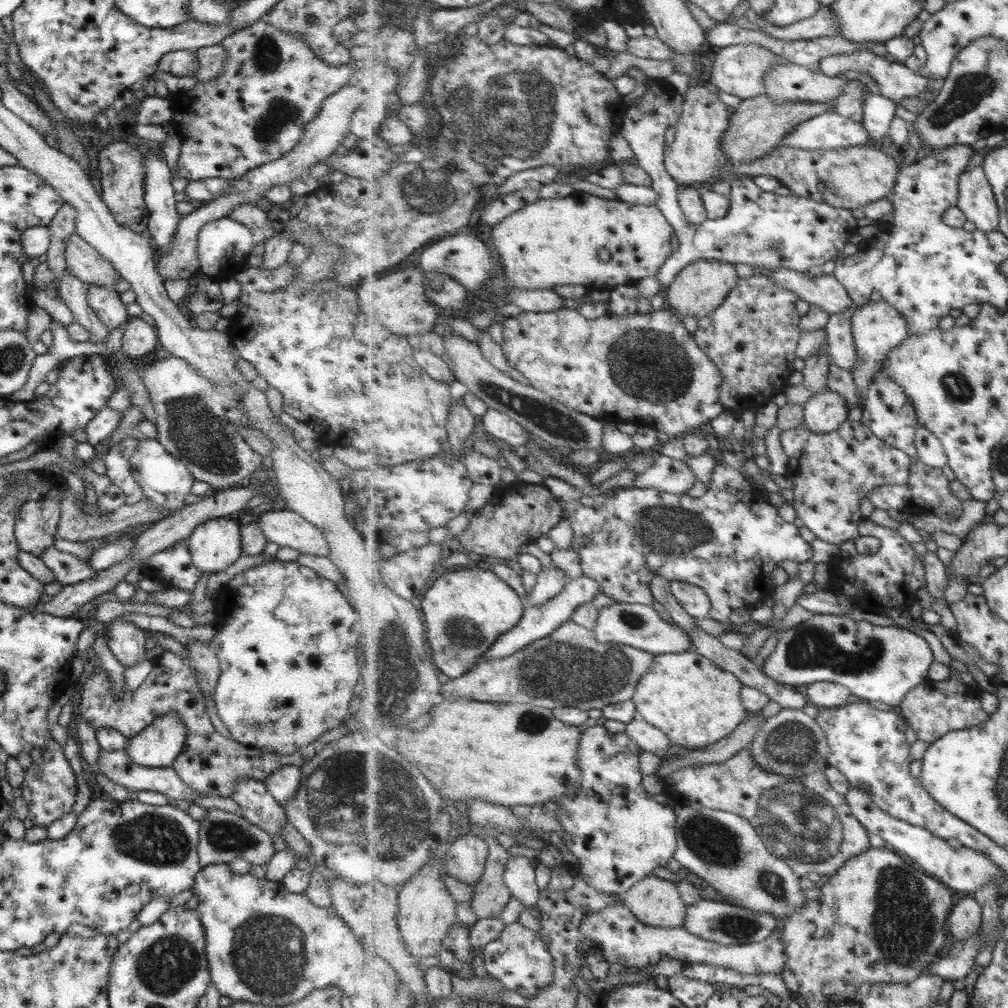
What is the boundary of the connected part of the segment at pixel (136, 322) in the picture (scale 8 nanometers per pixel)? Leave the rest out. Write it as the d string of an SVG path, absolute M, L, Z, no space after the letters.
M131 317L125 323L120 352L132 358L150 353L157 344L156 330L145 317Z

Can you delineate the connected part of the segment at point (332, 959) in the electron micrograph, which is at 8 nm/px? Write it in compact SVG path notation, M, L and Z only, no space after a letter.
M217 863L200 867L195 875L193 886L193 892L195 898L197 898L197 905L194 911L203 929L203 938L205 941L204 955L207 961L210 983L215 986L221 996L227 996L227 998L231 998L232 1001L243 1001L261 1006L279 1007L301 1000L313 989L323 989L327 988L327 986L338 988L345 999L347 997L353 999L357 996L354 983L355 977L360 974L360 966L363 964L363 961L368 961L370 958L374 958L377 961L381 957L377 953L370 955L367 951L363 950L361 943L353 936L351 929L345 922L337 916L333 907L321 908L313 906L313 903L309 902L309 899L304 894L286 891L281 882L268 881L264 878L257 879L251 872L247 874L235 874L228 863Z

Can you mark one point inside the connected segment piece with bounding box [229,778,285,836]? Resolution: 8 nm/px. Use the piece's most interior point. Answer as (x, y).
(255, 804)

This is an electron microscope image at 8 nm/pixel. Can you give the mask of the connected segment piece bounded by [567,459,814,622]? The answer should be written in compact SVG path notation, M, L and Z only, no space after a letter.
M720 459L711 486L702 497L634 486L619 489L600 506L584 506L574 500L573 504L567 504L567 510L571 512L567 519L575 534L571 549L580 558L584 574L599 583L601 594L618 603L651 607L654 597L649 579L655 573L670 582L691 582L703 588L712 603L710 618L718 622L727 622L731 613L752 609L757 602L771 598L777 585L772 575L783 560L805 563L814 554L813 546L799 536L799 528L779 517L777 508L767 501L766 492Z

